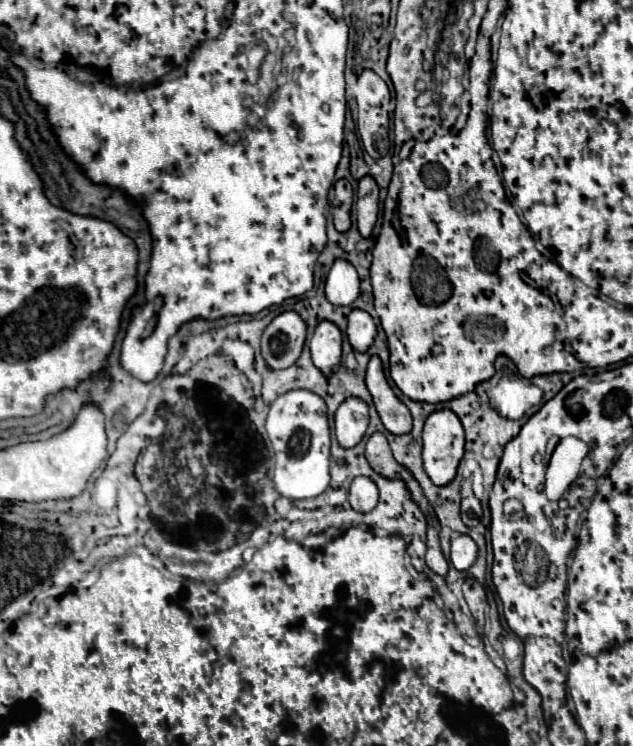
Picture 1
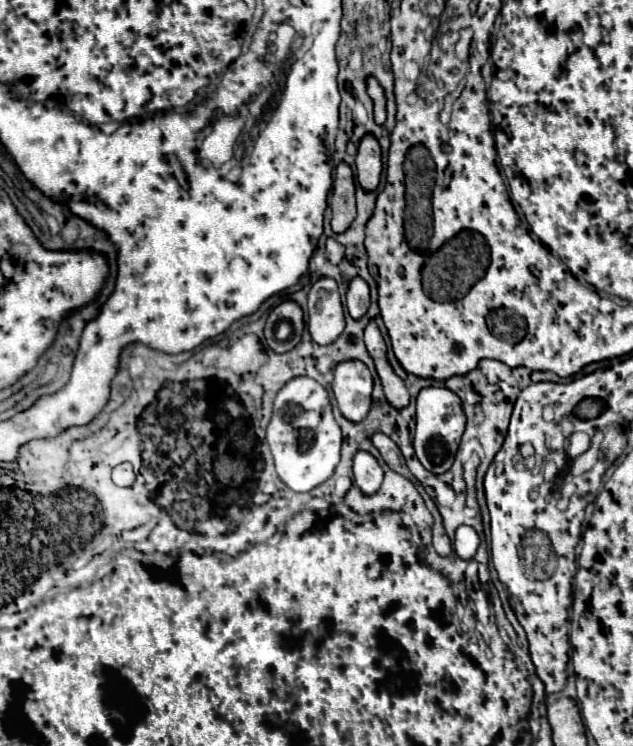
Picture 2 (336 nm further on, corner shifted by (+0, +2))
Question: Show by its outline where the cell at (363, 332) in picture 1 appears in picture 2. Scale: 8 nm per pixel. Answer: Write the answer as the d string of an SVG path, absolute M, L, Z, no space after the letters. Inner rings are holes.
M354 277L350 281L350 287L348 287L348 293L346 293L346 307L348 307L348 313L354 317L354 319L360 319L366 311L368 311L368 305L370 305L370 293L368 293L368 285L362 277Z

